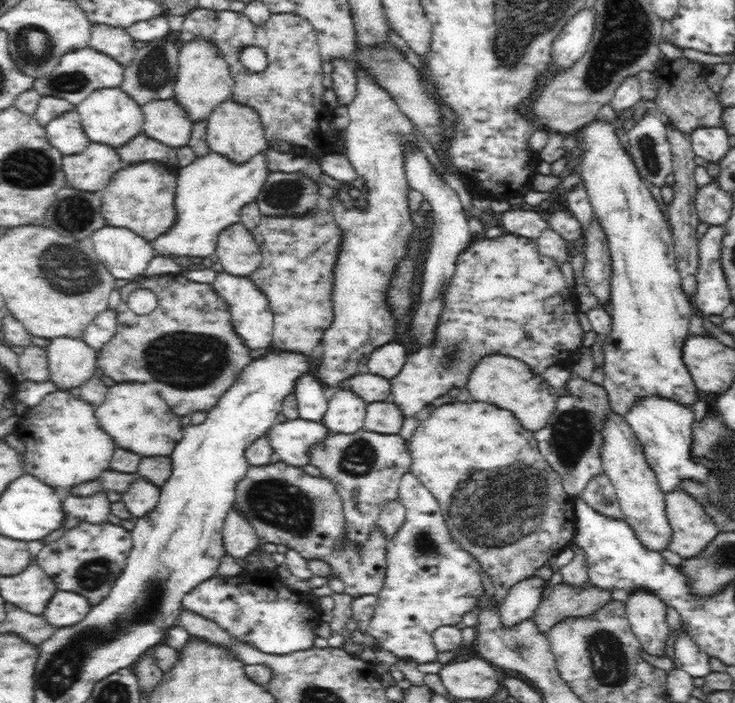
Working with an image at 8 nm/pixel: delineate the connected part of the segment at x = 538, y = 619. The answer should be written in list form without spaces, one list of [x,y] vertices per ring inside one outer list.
[[[590,581],[582,590],[563,583],[551,589],[551,594],[540,602],[532,616],[535,625],[544,633],[549,633],[556,623],[564,619],[593,614],[612,600],[610,591],[596,588]]]

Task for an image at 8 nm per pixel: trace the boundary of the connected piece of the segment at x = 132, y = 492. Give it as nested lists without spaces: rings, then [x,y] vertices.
[[[138,474],[130,488],[122,494],[121,501],[126,505],[134,520],[151,513],[158,504],[159,496],[159,487]]]

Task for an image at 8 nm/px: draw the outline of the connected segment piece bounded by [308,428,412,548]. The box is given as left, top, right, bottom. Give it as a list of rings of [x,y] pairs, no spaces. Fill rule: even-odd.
[[[362,428],[354,434],[331,433],[322,442],[316,442],[312,450],[308,450],[308,464],[319,468],[323,477],[332,481],[336,487],[342,501],[342,513],[346,523],[344,539],[362,548],[362,544],[366,544],[366,538],[370,538],[372,528],[377,525],[383,504],[398,499],[399,484],[404,474],[411,470],[412,457],[407,441],[399,434],[378,434]]]

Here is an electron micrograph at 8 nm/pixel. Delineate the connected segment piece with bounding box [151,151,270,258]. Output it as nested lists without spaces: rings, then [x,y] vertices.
[[[210,152],[195,162],[180,167],[177,173],[177,190],[174,198],[176,219],[164,235],[151,240],[151,245],[160,256],[198,256],[208,258],[215,253],[220,234],[241,223],[240,212],[244,205],[257,200],[257,196],[268,178],[267,152],[256,154],[251,161],[237,165],[228,158]]]

